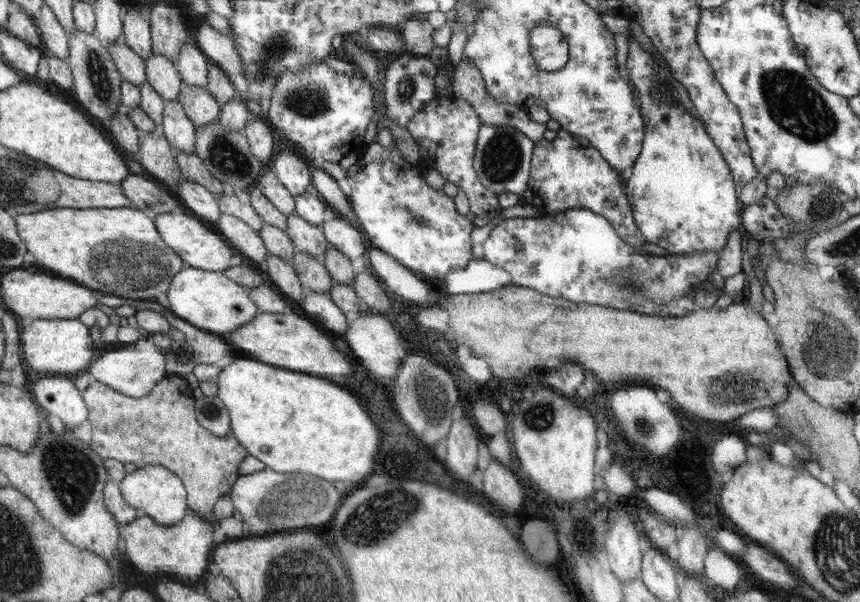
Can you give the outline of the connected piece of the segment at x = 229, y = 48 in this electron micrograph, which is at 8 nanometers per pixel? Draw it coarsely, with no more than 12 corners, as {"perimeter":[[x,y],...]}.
{"perimeter":[[209,24],[196,44],[244,99],[248,83],[233,39]]}

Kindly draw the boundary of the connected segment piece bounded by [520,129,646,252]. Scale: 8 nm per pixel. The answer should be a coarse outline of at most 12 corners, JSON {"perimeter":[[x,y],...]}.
{"perimeter":[[560,129],[531,156],[520,203],[587,209],[646,252],[625,180]]}

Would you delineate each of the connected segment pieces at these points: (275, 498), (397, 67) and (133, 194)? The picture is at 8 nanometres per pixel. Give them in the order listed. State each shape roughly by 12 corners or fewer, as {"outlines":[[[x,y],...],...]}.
{"outlines":[[[268,467],[230,496],[252,537],[326,526],[334,482]],[[402,52],[385,65],[386,116],[406,126],[437,97],[440,68]],[[136,173],[120,181],[133,209],[156,215],[185,214],[158,184]]]}

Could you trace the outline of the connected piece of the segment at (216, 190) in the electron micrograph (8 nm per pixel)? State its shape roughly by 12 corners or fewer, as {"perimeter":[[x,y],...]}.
{"perimeter":[[178,150],[175,159],[183,178],[223,194],[225,183],[204,166],[195,152]]}

